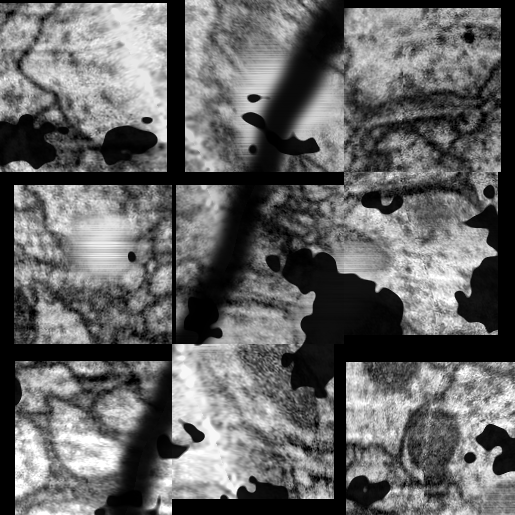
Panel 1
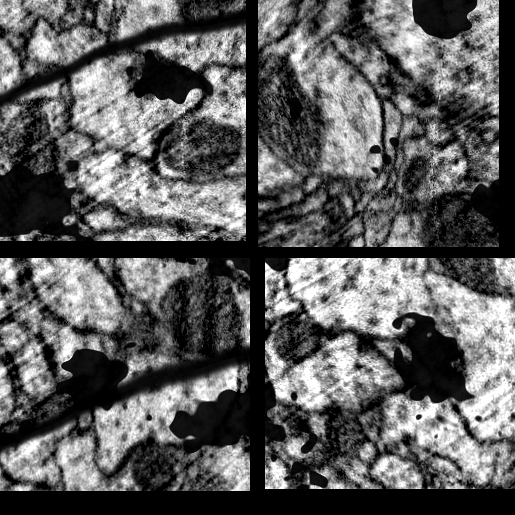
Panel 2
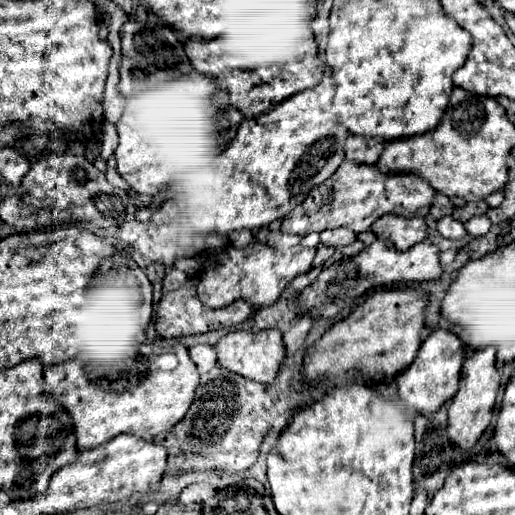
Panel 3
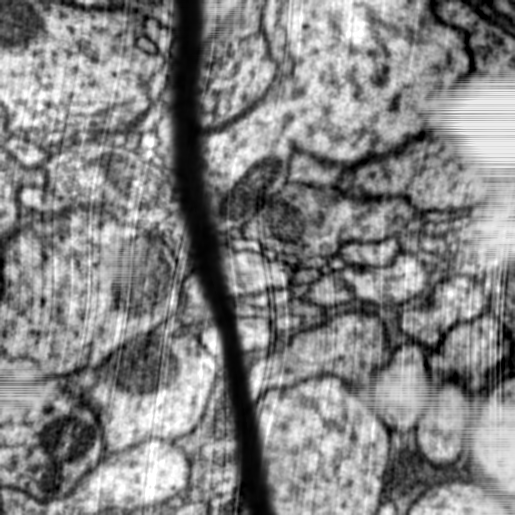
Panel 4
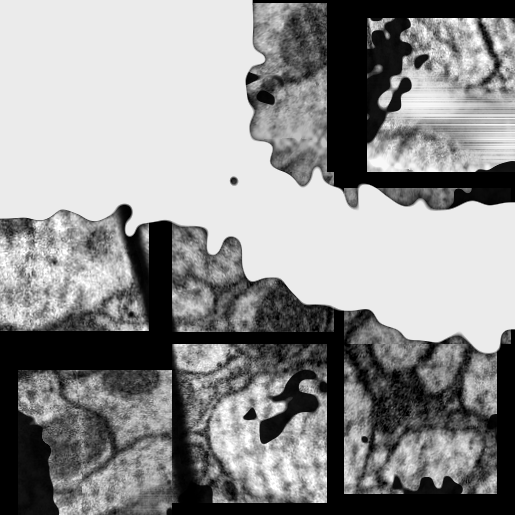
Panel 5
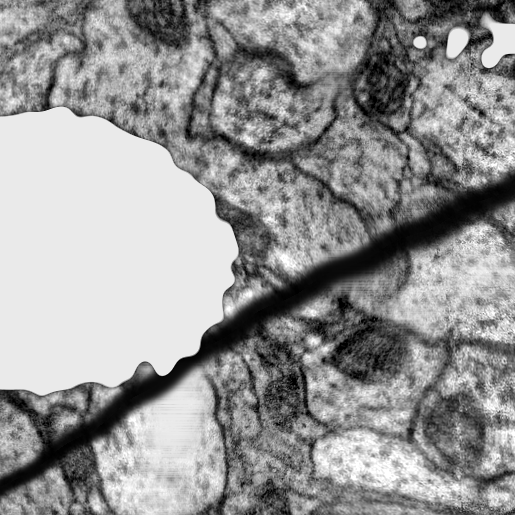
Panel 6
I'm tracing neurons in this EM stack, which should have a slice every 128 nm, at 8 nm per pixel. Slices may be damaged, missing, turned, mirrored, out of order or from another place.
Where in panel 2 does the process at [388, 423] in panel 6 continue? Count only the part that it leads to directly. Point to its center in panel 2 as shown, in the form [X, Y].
[131, 102]

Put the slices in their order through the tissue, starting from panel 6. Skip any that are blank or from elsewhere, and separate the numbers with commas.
6, 4, 3, 1, 5, 2

